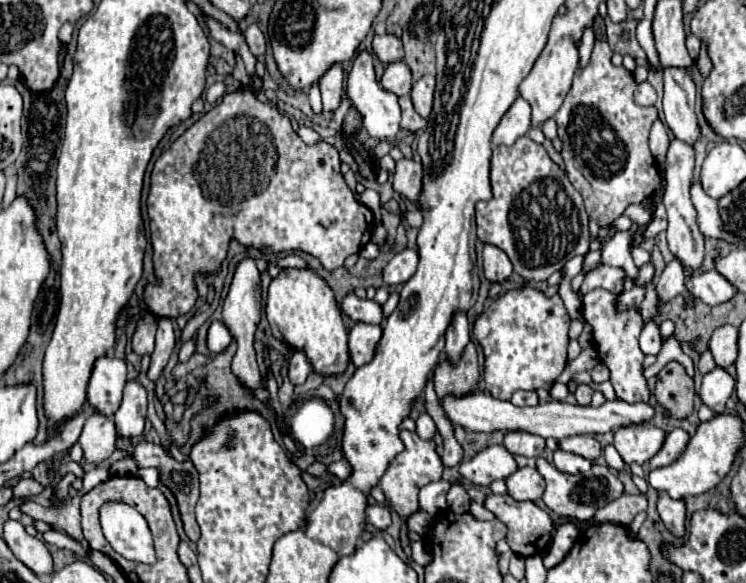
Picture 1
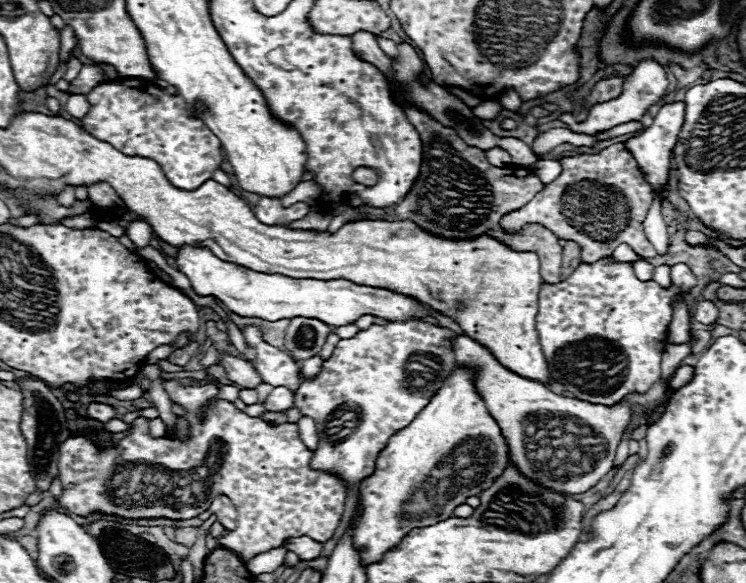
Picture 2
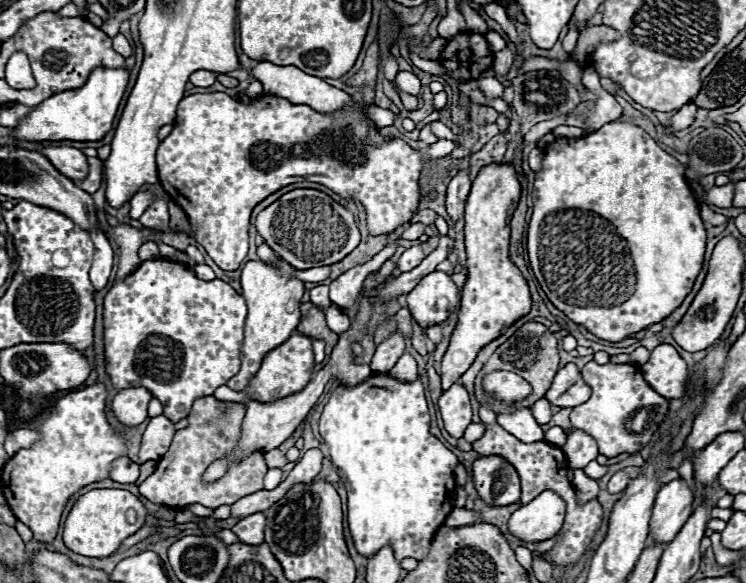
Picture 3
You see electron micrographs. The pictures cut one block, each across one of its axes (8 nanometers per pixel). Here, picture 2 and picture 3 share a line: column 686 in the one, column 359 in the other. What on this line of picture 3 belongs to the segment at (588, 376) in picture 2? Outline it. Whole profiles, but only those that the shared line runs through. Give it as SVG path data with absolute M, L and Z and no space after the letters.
M398 240L390 242L388 246L384 246L384 250L380 250L370 262L366 262L362 266L356 266L356 268L350 268L340 278L336 278L328 286L330 288L330 300L334 304L338 304L340 308L350 308L356 302L356 298L359 297L366 276L372 270L378 270L396 252L396 248L398 248Z

